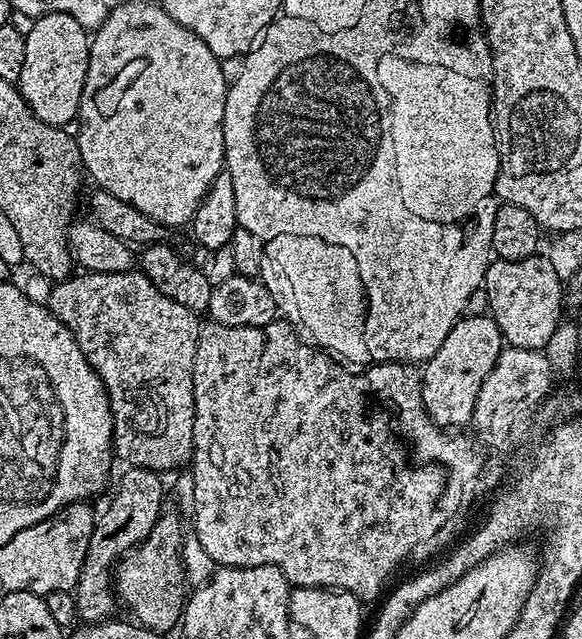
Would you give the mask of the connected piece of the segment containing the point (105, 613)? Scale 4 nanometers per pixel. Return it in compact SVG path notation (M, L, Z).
M143 466L126 468L114 490L114 499L107 504L103 514L101 511L97 515L88 556L84 558L84 568L80 570L76 587L78 617L83 623L105 622L115 617L114 609L120 606L115 591L115 569L121 559L145 541L164 513L162 478L159 471L145 470Z

